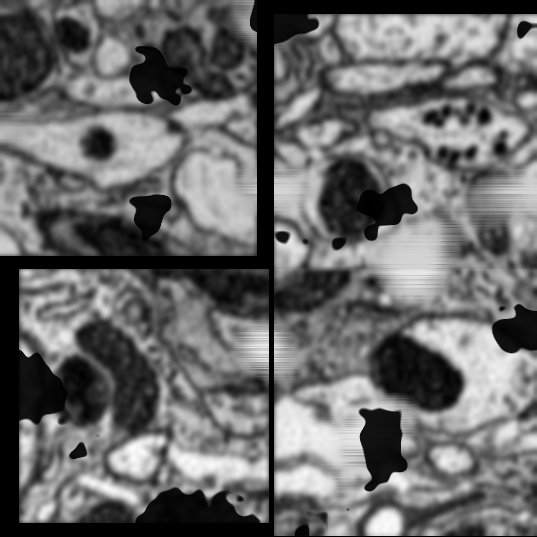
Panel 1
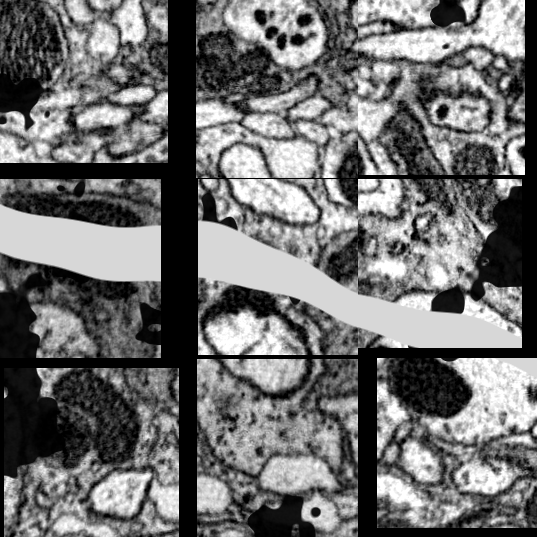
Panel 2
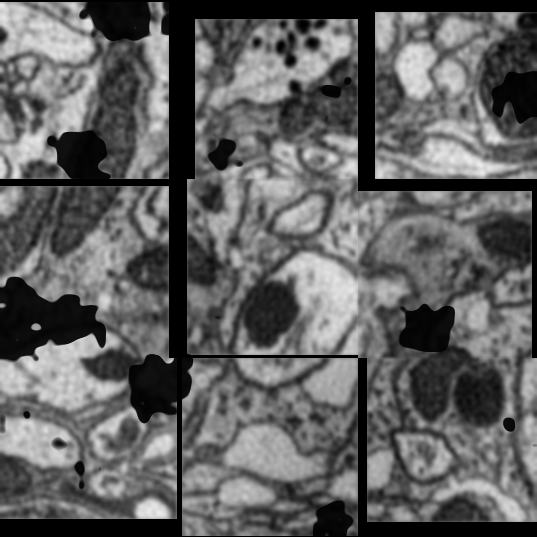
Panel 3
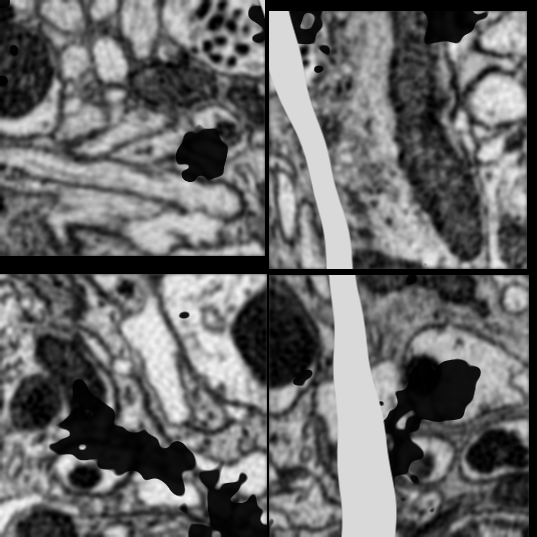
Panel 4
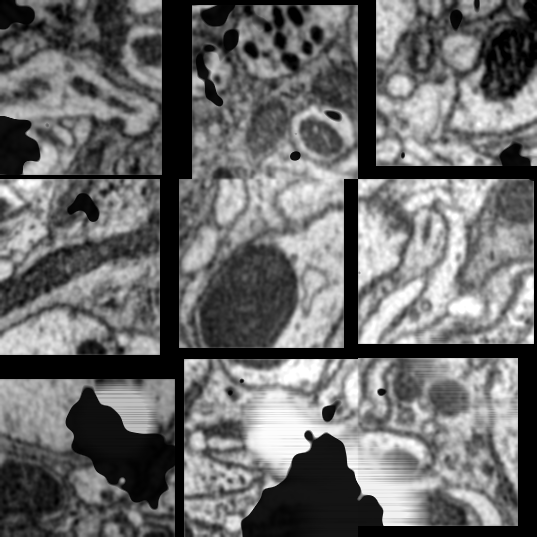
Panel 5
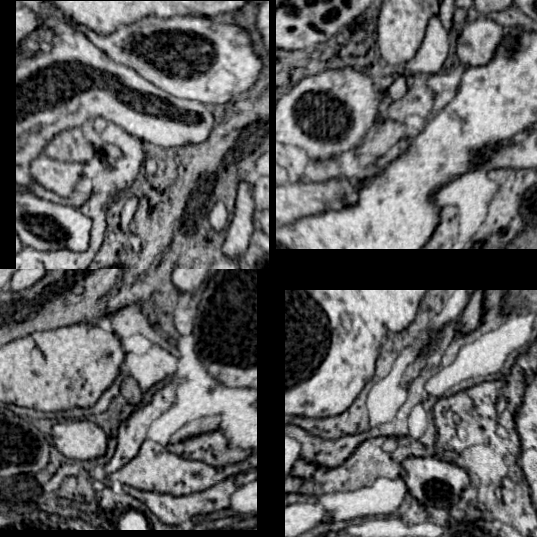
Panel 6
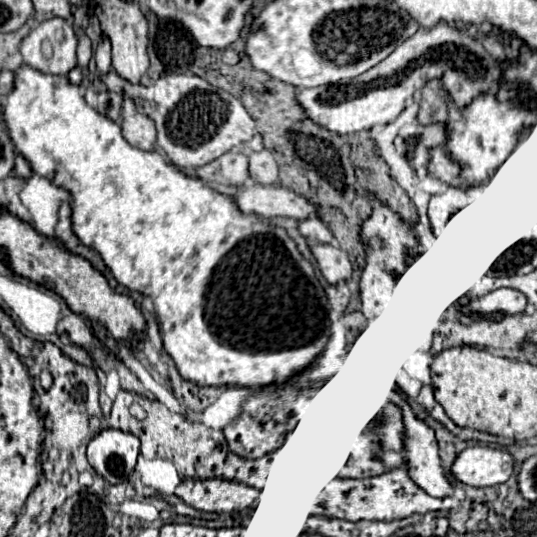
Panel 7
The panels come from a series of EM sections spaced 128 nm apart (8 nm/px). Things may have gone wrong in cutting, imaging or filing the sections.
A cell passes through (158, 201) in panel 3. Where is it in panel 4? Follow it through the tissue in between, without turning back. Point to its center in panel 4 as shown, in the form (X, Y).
(312, 255)

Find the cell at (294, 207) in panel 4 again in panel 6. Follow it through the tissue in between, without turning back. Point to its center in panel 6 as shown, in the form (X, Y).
(243, 223)

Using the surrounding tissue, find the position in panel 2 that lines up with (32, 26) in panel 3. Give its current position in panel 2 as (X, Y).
(481, 17)

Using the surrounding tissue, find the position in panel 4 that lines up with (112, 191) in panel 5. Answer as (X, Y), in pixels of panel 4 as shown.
(418, 213)

